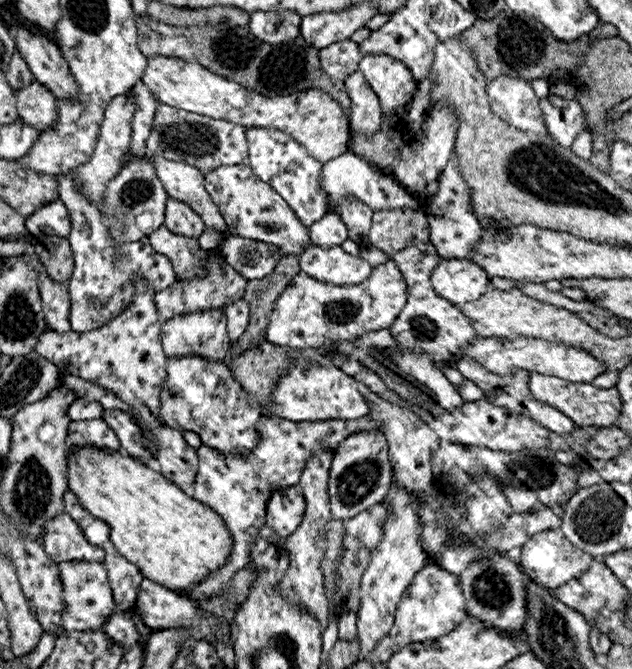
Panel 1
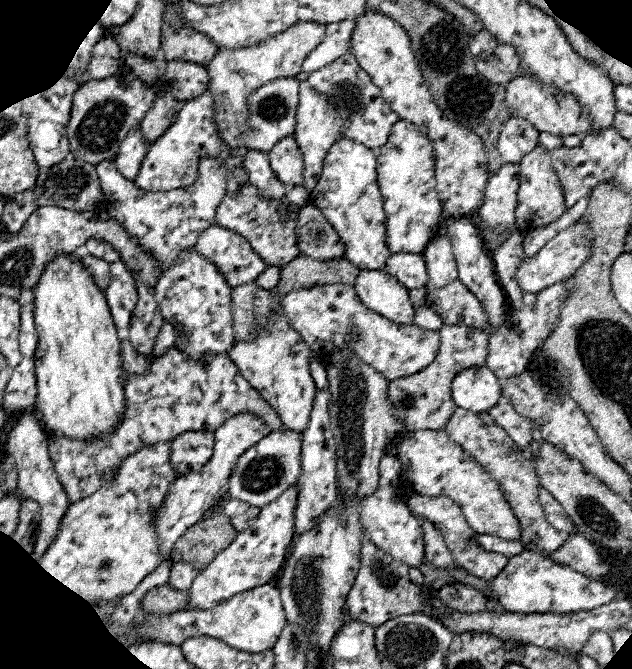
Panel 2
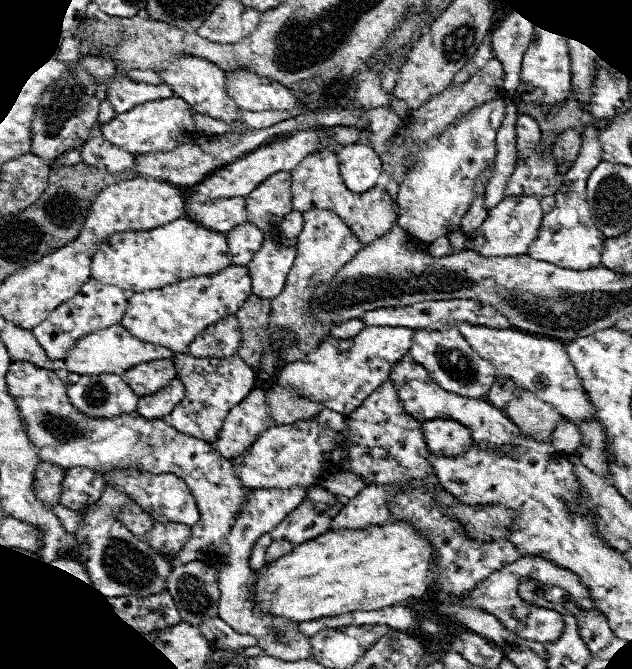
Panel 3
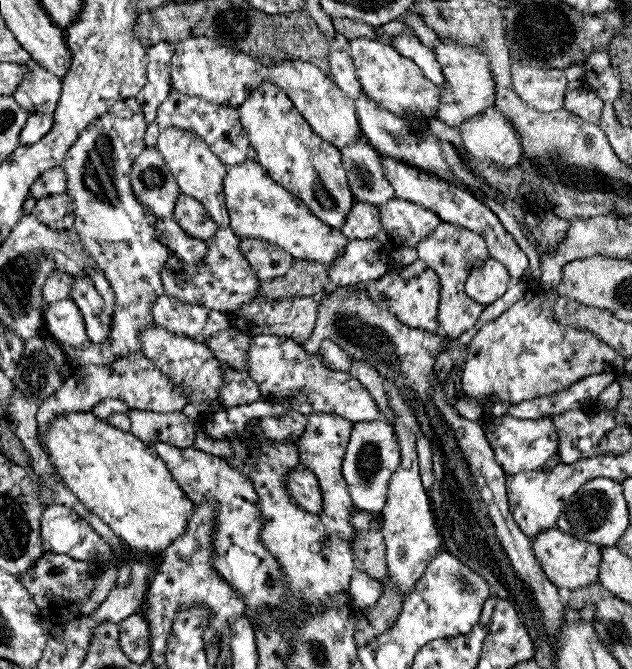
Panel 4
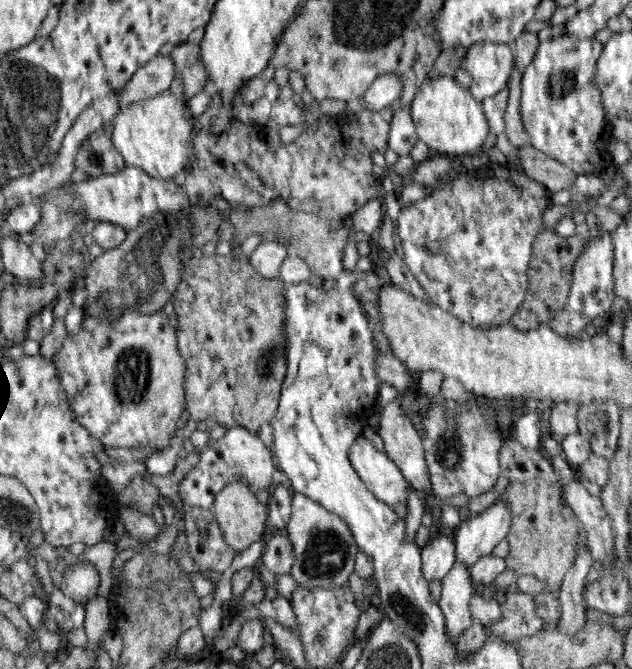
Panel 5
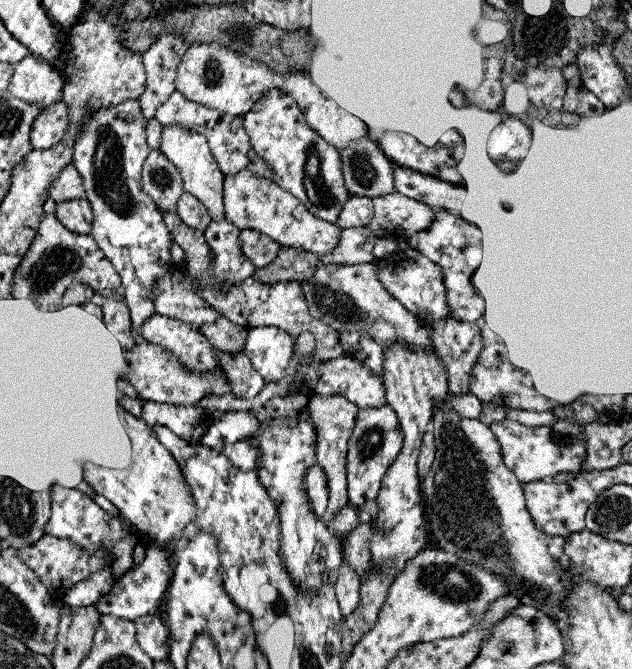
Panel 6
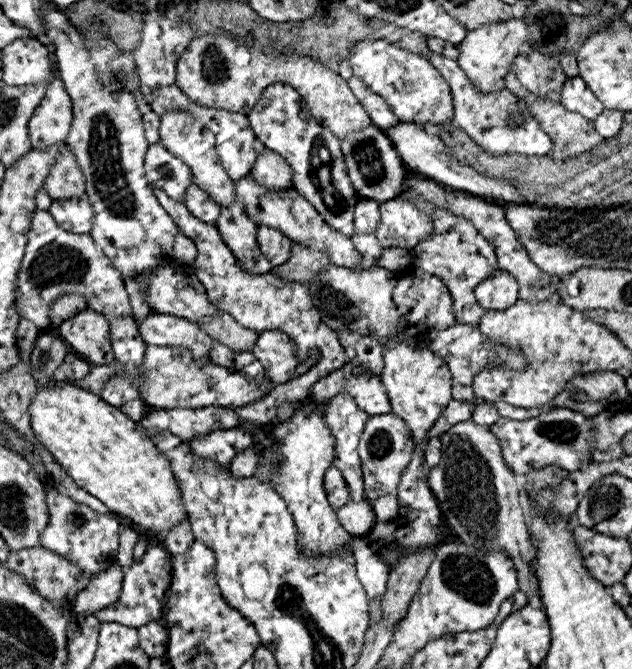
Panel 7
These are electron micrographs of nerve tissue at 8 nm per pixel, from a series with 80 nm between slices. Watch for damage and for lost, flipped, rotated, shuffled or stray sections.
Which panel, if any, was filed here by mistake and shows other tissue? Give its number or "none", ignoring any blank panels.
5

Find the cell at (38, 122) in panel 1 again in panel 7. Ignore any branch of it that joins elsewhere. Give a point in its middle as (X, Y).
(27, 62)

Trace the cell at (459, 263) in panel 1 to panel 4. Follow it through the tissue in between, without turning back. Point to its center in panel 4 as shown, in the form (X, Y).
(491, 281)

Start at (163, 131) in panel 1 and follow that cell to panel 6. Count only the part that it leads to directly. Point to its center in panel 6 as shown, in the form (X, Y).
(229, 140)

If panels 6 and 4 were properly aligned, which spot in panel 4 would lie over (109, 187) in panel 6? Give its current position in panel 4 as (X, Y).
(101, 182)

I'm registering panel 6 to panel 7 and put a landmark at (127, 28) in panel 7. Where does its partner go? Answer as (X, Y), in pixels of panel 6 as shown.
(132, 36)

